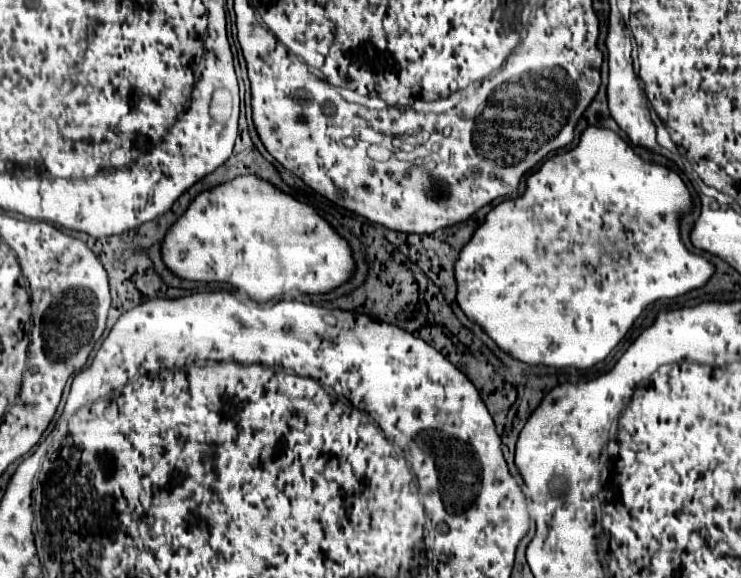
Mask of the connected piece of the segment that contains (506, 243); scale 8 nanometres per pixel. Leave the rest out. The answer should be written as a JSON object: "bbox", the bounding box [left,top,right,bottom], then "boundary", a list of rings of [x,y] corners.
{"bbox":[454,127,714,369],"boundary":[[[588,127],[580,135],[578,147],[574,147],[568,153],[558,153],[552,159],[548,159],[536,173],[528,177],[528,187],[522,197],[502,201],[498,203],[488,215],[486,221],[474,231],[470,243],[462,249],[454,269],[456,269],[456,283],[458,283],[458,305],[468,315],[468,319],[476,321],[496,343],[502,351],[510,353],[512,357],[530,363],[530,365],[548,365],[548,367],[578,367],[588,369],[596,365],[598,361],[606,359],[610,351],[622,341],[622,337],[628,333],[644,305],[656,301],[656,299],[672,299],[678,295],[684,295],[690,289],[702,287],[710,275],[714,273],[714,267],[700,255],[690,253],[678,235],[678,219],[690,211],[690,193],[680,179],[680,175],[660,163],[648,163],[642,161],[634,149],[618,137],[610,129],[600,127]]]}

